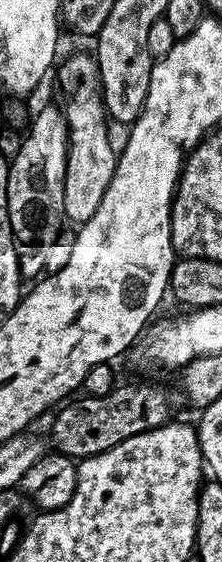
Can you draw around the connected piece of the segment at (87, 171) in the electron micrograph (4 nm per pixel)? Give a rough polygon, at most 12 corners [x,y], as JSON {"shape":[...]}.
{"shape":[[60,62],[64,216],[81,225],[113,181],[99,67]]}

